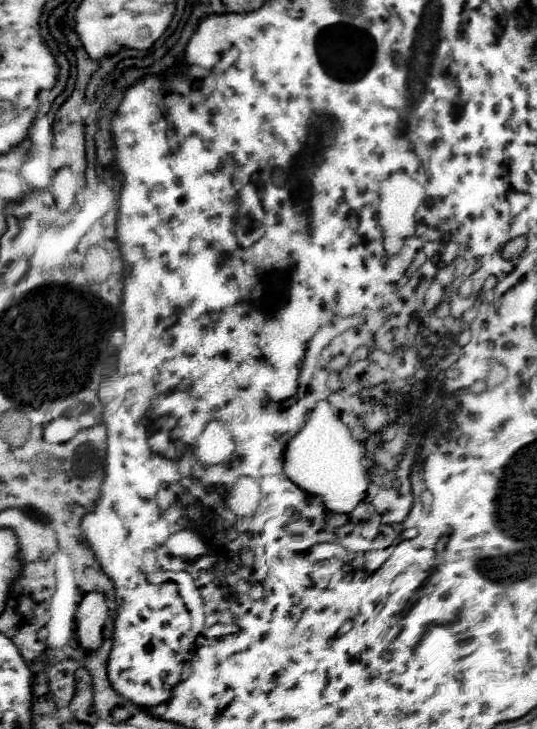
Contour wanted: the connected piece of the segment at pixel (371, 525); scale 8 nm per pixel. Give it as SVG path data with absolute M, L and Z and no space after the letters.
M374 514L365 524L365 529L361 530L361 536L366 539L372 540L379 533L379 527L381 525L381 516Z

